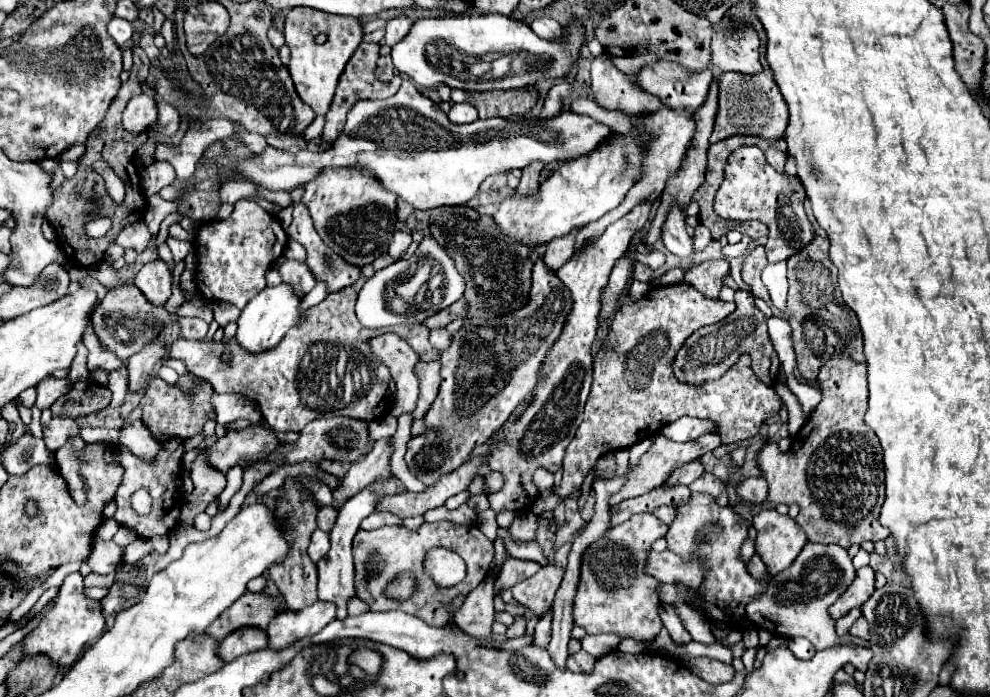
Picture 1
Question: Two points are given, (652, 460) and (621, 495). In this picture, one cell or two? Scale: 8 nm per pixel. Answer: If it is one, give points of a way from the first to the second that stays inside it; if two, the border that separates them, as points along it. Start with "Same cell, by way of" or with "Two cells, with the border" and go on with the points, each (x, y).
Same cell, by way of (640, 480)

